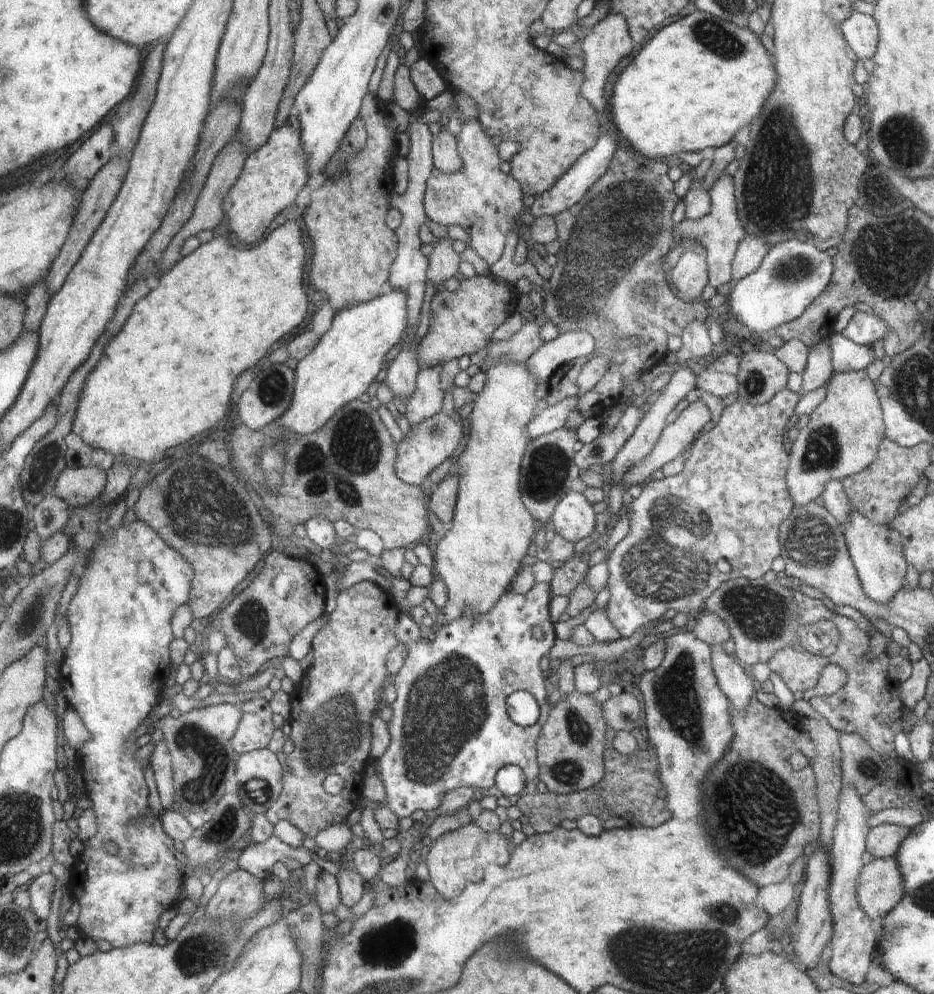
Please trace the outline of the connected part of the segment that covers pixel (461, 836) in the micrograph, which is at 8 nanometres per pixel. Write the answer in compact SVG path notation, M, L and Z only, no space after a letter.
M474 822L466 824L458 830L442 834L431 849L425 850L426 864L430 880L444 900L456 900L468 883L482 882L487 868L492 864L504 866L508 864L510 852L506 838L500 832L484 832Z

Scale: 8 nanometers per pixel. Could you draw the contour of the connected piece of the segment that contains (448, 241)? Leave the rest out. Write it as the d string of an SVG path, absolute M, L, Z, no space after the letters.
M442 238L434 243L429 254L427 280L434 288L443 289L442 282L456 276L459 272L461 256L454 247L452 238Z

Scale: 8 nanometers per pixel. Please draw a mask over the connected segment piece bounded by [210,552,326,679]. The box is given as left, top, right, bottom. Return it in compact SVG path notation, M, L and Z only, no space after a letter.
M272 552L266 556L262 570L252 584L210 620L212 631L222 630L222 634L226 634L226 648L230 648L237 659L247 659L248 664L242 663L240 668L242 676L254 678L260 666L268 660L289 655L294 636L325 614L324 579L312 563Z

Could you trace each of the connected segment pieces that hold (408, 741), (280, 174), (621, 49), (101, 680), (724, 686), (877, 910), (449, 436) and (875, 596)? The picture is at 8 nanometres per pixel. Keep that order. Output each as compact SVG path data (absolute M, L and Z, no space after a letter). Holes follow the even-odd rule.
M548 583L536 584L526 594L508 592L491 612L484 614L474 612L468 604L463 616L436 627L437 637L433 642L425 639L413 616L405 613L399 617L395 634L408 652L402 669L393 678L396 700L391 705L392 720L387 723L391 730L391 746L387 754L375 762L384 784L388 810L399 817L410 816L417 810L437 811L443 797L456 788L468 786L478 792L492 788L496 772L507 765L518 766L526 782L538 778L536 738L550 712L546 702L550 694L546 694L540 674L540 658L550 652L556 640L548 614L548 592ZM538 627L542 628L544 638L535 637L533 630ZM515 691L530 692L538 702L540 718L533 726L518 726L508 716L506 698Z
M293 113L286 125L275 127L266 144L248 155L238 180L224 197L222 210L232 237L251 247L260 242L266 228L280 214L280 210L294 202L298 192L305 192L306 167L307 153L303 151L302 126L298 116Z
M610 14L597 24L592 26L592 29L587 30L582 36L582 54L584 54L584 81L582 85L582 94L592 108L596 108L596 112L604 106L604 82L608 78L608 74L612 72L612 68L620 62L622 56L630 54L634 48L634 41L631 40L630 26L627 25L627 20L620 14Z
M136 518L134 522L124 525L121 524L118 528L105 528L103 526L100 534L100 542L95 545L91 550L92 556L90 556L90 562L86 566L86 572L79 578L79 588L71 600L68 607L67 620L71 631L71 642L68 644L68 648L64 652L64 658L59 662L59 683L61 686L61 692L64 694L68 706L77 712L81 718L84 727L90 733L90 738L86 740L77 751L77 769L82 770L84 778L84 787L82 792L88 796L93 802L93 812L96 816L96 834L92 834L92 838L83 841L84 850L77 858L77 861L84 863L84 874L76 875L75 878L75 895L76 900L80 904L80 916L76 921L75 926L83 938L88 938L94 942L105 940L114 949L117 948L130 948L132 944L152 944L152 938L154 938L154 930L156 930L156 922L160 918L162 912L166 910L176 909L178 906L178 896L182 892L182 874L178 870L178 864L176 864L176 858L174 858L174 840L163 830L163 818L160 815L154 816L146 804L148 804L148 788L146 788L146 782L144 782L144 776L142 776L142 764L143 762L136 762L134 760L134 742L128 740L128 736L132 734L132 730L136 730L144 718L148 718L148 714L152 712L152 708L160 702L160 696L162 690L164 690L164 682L160 678L169 678L171 675L170 662L170 642L172 642L172 612L176 612L178 606L183 606L188 601L188 592L191 592L191 586L195 582L195 570L194 566L182 553L178 552L176 548L170 548L167 542L162 542L163 538L151 528L150 525ZM106 842L116 843L116 852L110 854L104 850L104 844Z
M722 645L714 646L714 652L715 672L720 689L731 702L731 708L735 712L742 712L755 695L758 686L748 675L748 669L737 661L734 654L725 652Z
M878 858L862 866L858 876L858 902L878 927L904 896L904 880L896 858Z
M441 411L432 418L420 422L418 426L409 428L408 432L404 434L402 442L400 442L399 458L396 464L398 476L407 484L423 486L429 474L452 456L454 450L458 448L458 444L460 444L465 433L460 421L456 414L444 414Z
M856 510L852 511L850 522L842 527L842 532L864 596L878 604L892 600L892 596L896 596L896 592L906 586L905 576L908 570L900 534L888 528L888 525L870 523L866 516Z

